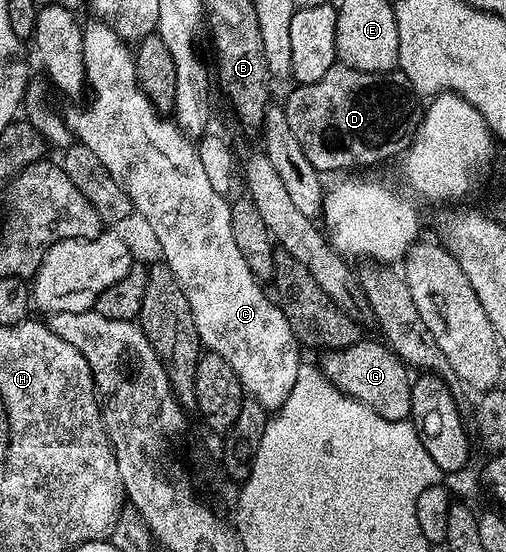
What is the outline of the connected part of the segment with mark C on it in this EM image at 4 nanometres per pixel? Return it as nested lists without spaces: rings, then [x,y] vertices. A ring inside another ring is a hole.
[[[104,22],[86,23],[83,28],[83,58],[85,59],[85,79],[87,81],[88,91],[93,91],[93,101],[90,102],[89,108],[85,108],[77,117],[72,118],[71,127],[74,137],[80,143],[86,144],[91,151],[99,157],[99,162],[103,162],[103,166],[107,166],[107,170],[111,174],[111,178],[115,178],[115,182],[121,184],[121,189],[129,196],[129,201],[133,204],[134,209],[143,219],[149,223],[149,228],[153,231],[155,239],[161,243],[160,259],[171,270],[171,274],[175,274],[175,278],[179,282],[179,286],[183,290],[183,294],[187,294],[187,302],[191,302],[191,314],[195,318],[195,330],[199,330],[199,338],[202,345],[208,351],[219,354],[219,358],[224,358],[227,366],[231,366],[231,370],[235,370],[235,374],[239,378],[244,395],[246,397],[259,401],[266,410],[276,410],[283,406],[283,402],[287,402],[287,394],[291,394],[291,386],[295,386],[295,378],[299,378],[299,370],[303,366],[301,360],[302,345],[298,344],[295,334],[291,330],[291,322],[287,322],[287,318],[283,314],[280,303],[272,295],[268,296],[264,292],[262,281],[251,274],[251,270],[247,266],[247,262],[243,262],[243,254],[239,254],[239,246],[235,246],[235,237],[231,234],[231,214],[229,213],[230,201],[224,200],[220,196],[222,194],[219,188],[210,183],[207,178],[206,171],[200,161],[197,149],[190,137],[186,136],[172,119],[166,118],[158,113],[152,102],[145,96],[144,91],[137,83],[136,62],[134,53],[131,51],[130,45],[122,40],[116,30]]]

